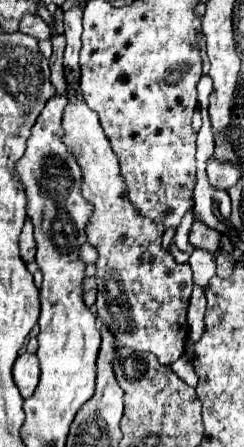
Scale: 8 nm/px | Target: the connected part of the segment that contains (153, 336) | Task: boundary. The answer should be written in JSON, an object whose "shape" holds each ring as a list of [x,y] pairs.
{"shape":[[[77,90],[75,96],[69,96],[69,106],[65,108],[63,116],[63,128],[65,128],[63,140],[67,148],[77,156],[79,166],[83,170],[83,186],[81,186],[83,198],[95,208],[91,222],[87,226],[87,236],[89,242],[99,252],[97,274],[95,274],[99,286],[97,304],[95,304],[97,316],[113,332],[117,344],[141,352],[151,352],[157,356],[161,364],[171,366],[177,358],[183,356],[187,342],[187,308],[193,290],[191,266],[187,262],[175,262],[175,258],[161,246],[165,228],[161,228],[161,224],[153,224],[153,220],[145,220],[145,216],[141,216],[137,208],[133,208],[133,204],[129,204],[129,198],[125,196],[125,180],[121,180],[119,172],[117,154],[109,148],[109,140],[99,124],[99,118],[85,104],[81,90]]]}

